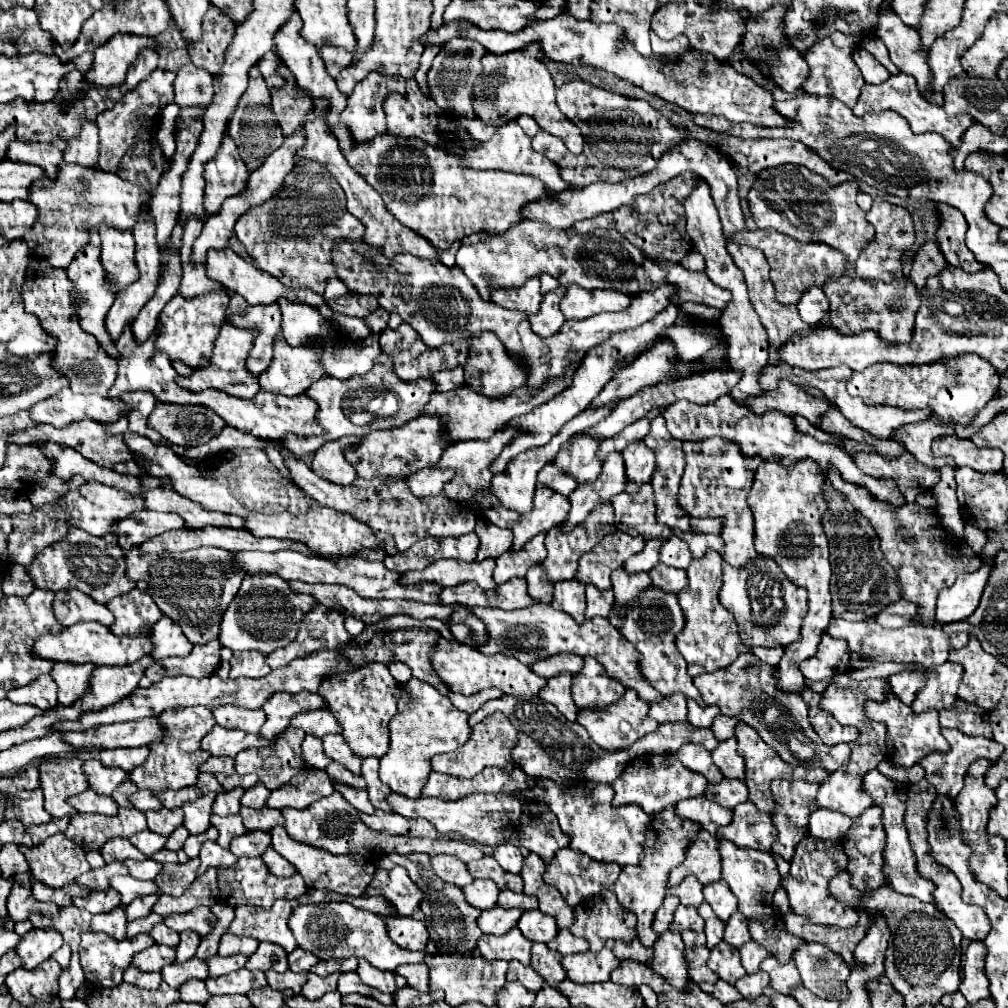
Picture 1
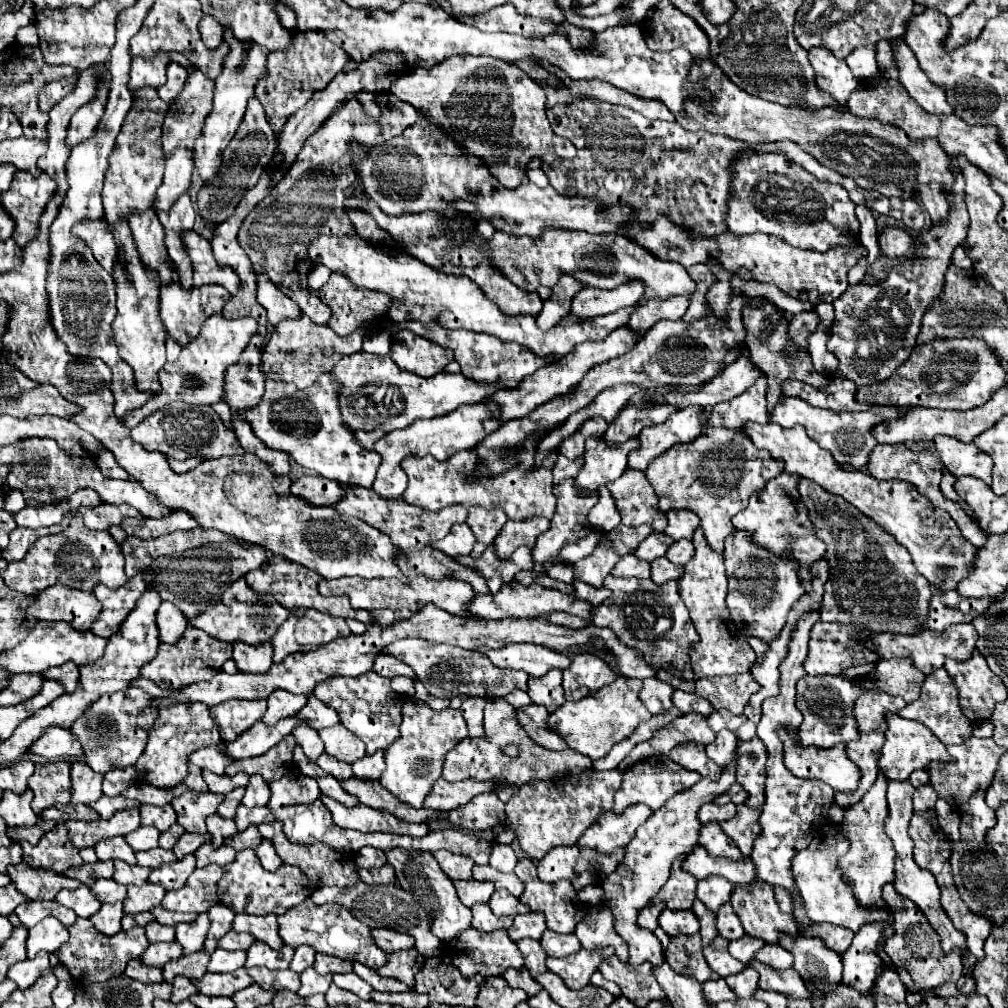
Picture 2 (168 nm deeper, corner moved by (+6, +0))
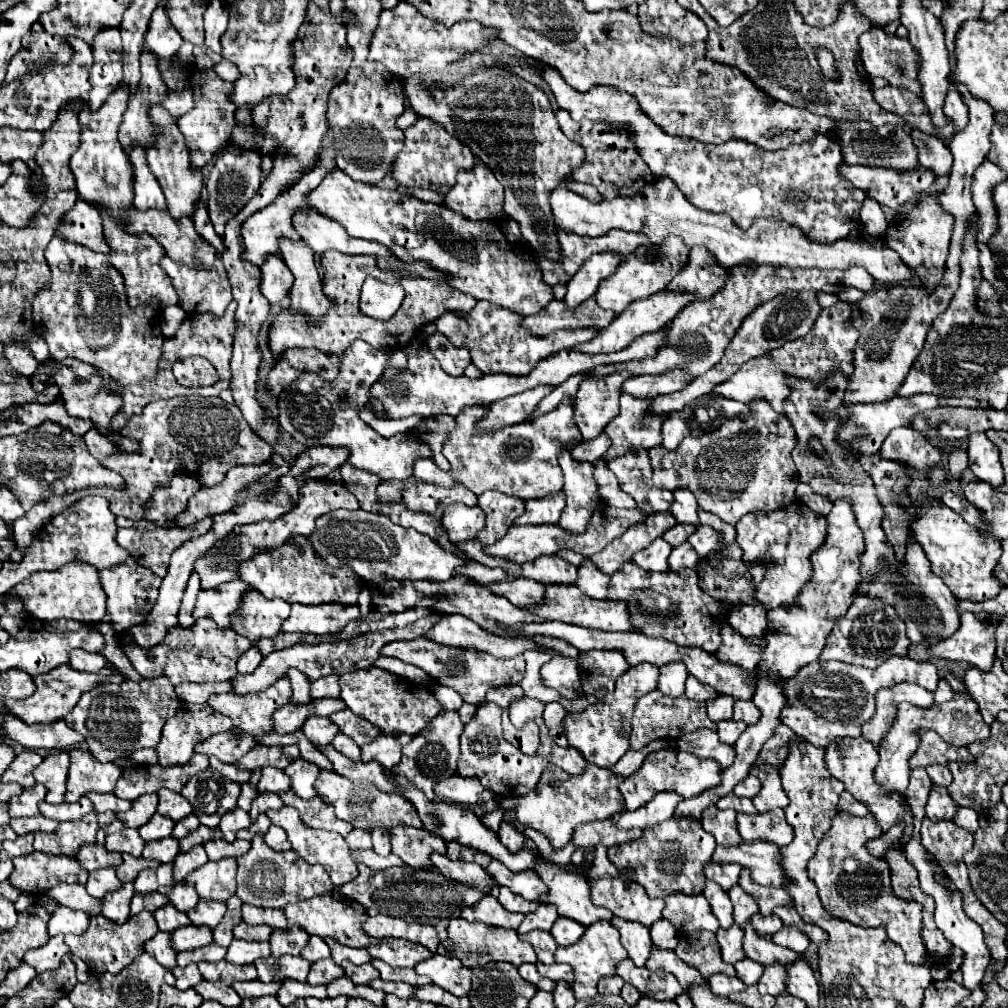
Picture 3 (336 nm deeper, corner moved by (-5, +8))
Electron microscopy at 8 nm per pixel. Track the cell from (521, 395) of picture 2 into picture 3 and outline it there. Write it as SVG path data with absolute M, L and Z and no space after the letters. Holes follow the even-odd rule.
M657 292L657 294L653 294L653 296L645 298L645 300L637 300L637 302L629 304L629 306L625 308L625 312L621 312L621 314L615 318L615 322L610 324L607 329L604 328L600 330L595 338L584 344L574 346L572 350L588 354L599 354L602 353L602 351L603 353L621 351L625 346L629 346L635 338L661 330L667 322L671 322L671 320L677 316L677 312L679 312L685 304L689 304L689 302L693 302L693 300L695 300L695 298L693 298L691 294L673 294L673 292Z

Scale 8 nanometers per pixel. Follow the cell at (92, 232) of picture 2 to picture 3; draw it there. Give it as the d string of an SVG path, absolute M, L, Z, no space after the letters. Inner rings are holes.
M81 198L69 212L63 214L63 220L57 226L57 230L71 242L83 244L95 252L109 254L99 210L95 206L89 206L89 202Z

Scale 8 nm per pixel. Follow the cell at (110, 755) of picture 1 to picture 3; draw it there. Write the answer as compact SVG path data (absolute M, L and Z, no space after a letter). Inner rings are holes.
M165 678L131 682L123 680L119 684L101 684L97 690L83 694L77 706L65 716L65 722L79 734L83 734L89 752L99 762L115 762L119 758L129 758L141 748L155 748L161 738L163 724L177 712L179 698L173 684Z

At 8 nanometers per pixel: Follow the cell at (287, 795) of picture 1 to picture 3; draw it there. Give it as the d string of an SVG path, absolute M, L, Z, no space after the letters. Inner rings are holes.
M297 758L293 764L289 764L285 770L283 770L289 778L291 778L291 790L299 796L299 798L313 798L317 796L317 790L315 790L315 780L317 780L317 774L319 774L319 768L315 764L309 764L305 762L303 758Z

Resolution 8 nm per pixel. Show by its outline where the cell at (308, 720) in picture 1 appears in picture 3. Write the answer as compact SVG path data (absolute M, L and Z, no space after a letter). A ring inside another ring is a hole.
M337 676L329 678L319 678L317 682L311 684L311 698L339 698L339 684Z

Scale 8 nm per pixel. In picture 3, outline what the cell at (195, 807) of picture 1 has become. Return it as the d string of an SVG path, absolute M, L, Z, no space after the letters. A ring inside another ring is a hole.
M203 772L193 776L185 784L181 794L191 802L193 814L197 814L199 822L215 828L221 816L237 806L239 784L215 774Z

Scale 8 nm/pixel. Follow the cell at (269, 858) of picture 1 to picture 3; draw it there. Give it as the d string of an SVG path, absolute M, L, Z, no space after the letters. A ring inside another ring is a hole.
M271 826L265 834L265 842L269 844L269 848L277 850L277 852L285 852L285 850L291 850L291 844L287 840L287 834L283 828L279 826Z

